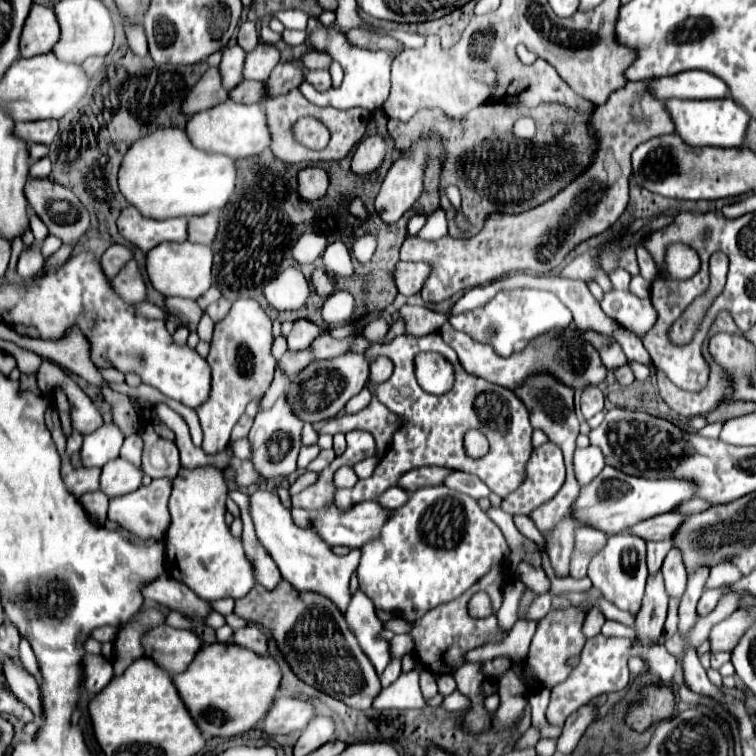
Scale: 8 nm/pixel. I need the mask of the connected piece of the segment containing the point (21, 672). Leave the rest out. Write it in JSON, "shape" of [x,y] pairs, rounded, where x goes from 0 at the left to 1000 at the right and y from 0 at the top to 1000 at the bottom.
{"shape":[[[3,872],[3,888],[19,919],[45,943],[48,951],[56,951],[56,914],[53,906],[26,877],[16,877],[13,872]]]}

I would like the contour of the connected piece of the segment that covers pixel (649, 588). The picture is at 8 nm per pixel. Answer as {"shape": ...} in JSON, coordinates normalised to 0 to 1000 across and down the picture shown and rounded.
{"shape":[[[876,755],[860,758],[854,769],[852,791],[847,808],[840,813],[839,832],[852,853],[860,853],[865,843],[873,843],[878,835],[884,806],[884,787],[878,782]]]}

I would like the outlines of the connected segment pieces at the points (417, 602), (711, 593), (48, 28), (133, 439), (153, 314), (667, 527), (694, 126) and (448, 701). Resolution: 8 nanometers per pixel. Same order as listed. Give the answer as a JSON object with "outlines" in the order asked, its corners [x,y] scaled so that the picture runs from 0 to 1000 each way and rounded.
{"outlines":[[[[590,642],[558,644],[542,655],[534,671],[516,679],[503,710],[479,724],[479,742],[471,753],[471,763],[476,769],[476,782],[495,798],[495,803],[508,808],[529,808],[540,821],[545,821],[577,800],[608,790],[614,782],[619,782],[619,776],[624,776],[624,771],[646,758],[653,742],[672,739],[672,734],[675,724],[664,702],[632,671],[630,660],[593,647]]],[[[950,776],[950,779],[931,782],[931,787],[929,787],[926,798],[923,798],[923,811],[939,811],[947,803],[947,798],[952,795],[952,790],[958,784],[960,784],[960,776]]],[[[42,7],[26,49],[26,73],[48,75],[56,70],[66,70],[77,46],[79,36],[74,30],[71,15],[56,7]]],[[[172,575],[164,581],[159,604],[169,607],[172,612],[177,612],[183,620],[188,618],[188,581],[183,575]]],[[[194,398],[180,403],[180,411],[188,414],[188,417],[193,417],[197,422],[217,422],[220,415],[217,409]]],[[[886,676],[886,679],[868,681],[862,687],[854,687],[854,689],[844,692],[841,697],[831,700],[831,705],[847,708],[854,716],[878,716],[878,713],[889,713],[894,708],[894,702],[905,692],[905,687],[907,687],[907,681]]],[[[881,131],[881,144],[894,163],[894,179],[915,194],[979,194],[992,152],[968,131]]],[[[601,914],[598,919],[587,922],[585,935],[587,935],[590,940],[611,940],[611,938],[616,938],[616,935],[619,935],[619,925],[616,925],[614,919],[608,919],[606,914]]]]}

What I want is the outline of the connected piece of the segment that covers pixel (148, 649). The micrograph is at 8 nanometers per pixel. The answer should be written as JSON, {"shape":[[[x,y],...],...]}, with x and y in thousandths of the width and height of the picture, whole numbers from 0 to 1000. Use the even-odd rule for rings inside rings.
{"shape":[[[209,827],[188,845],[190,866],[222,890],[235,890],[249,882],[267,848],[246,832],[228,832],[225,827]]]}

